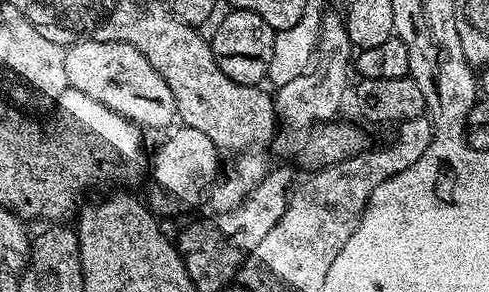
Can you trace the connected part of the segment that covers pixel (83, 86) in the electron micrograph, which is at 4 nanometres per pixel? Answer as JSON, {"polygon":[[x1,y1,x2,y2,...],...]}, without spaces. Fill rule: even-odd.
{"polygon":[[80,41,66,47,64,73,68,73,69,90,88,93,143,129,169,128,175,122,178,106,168,89,168,81,148,65,148,57,132,45,112,41]]}

